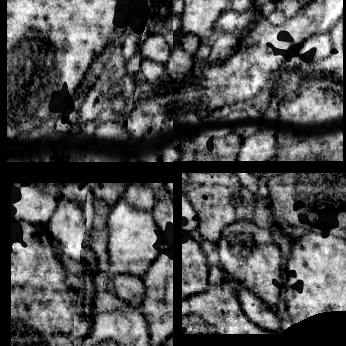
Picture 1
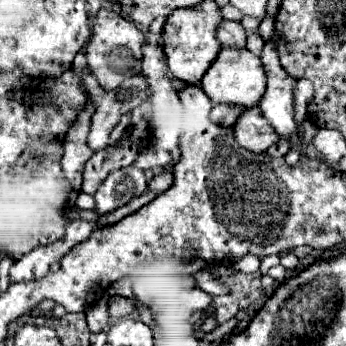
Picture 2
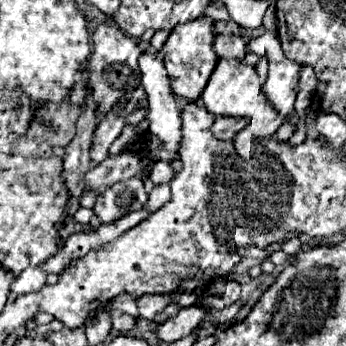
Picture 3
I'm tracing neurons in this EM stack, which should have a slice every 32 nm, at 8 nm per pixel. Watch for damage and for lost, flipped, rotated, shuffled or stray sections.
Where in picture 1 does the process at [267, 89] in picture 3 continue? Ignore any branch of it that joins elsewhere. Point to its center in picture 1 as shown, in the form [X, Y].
[67, 226]

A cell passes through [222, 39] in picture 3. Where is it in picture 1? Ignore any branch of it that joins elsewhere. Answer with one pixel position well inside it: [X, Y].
[132, 290]

